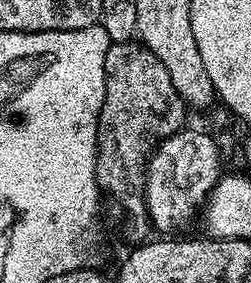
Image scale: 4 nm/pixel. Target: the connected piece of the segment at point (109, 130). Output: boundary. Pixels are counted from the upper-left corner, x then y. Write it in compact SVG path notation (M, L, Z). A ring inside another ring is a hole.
M138 41L111 44L105 54L103 88L105 97L99 114L99 143L95 147L95 179L99 182L100 192L104 196L112 195L119 202L119 207L127 218L123 235L131 245L138 245L148 238L147 231L149 232L147 200L143 197L143 186L147 183L147 160L161 140L168 139L174 131L184 130L185 105L177 89L173 89L173 81L169 81L169 73L165 70L165 65L161 65L161 61L153 57L149 48Z

